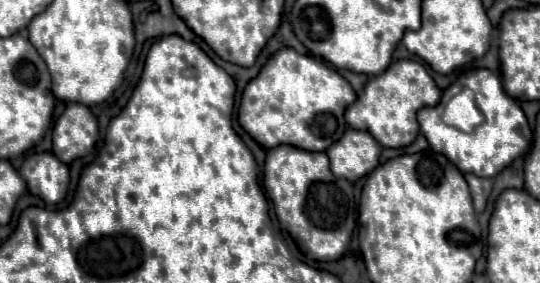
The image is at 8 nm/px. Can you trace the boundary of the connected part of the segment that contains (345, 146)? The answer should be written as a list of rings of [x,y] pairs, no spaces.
[[[346,129],[344,137],[340,137],[340,141],[336,141],[326,153],[330,157],[332,173],[354,183],[378,165],[380,145],[370,133]]]

